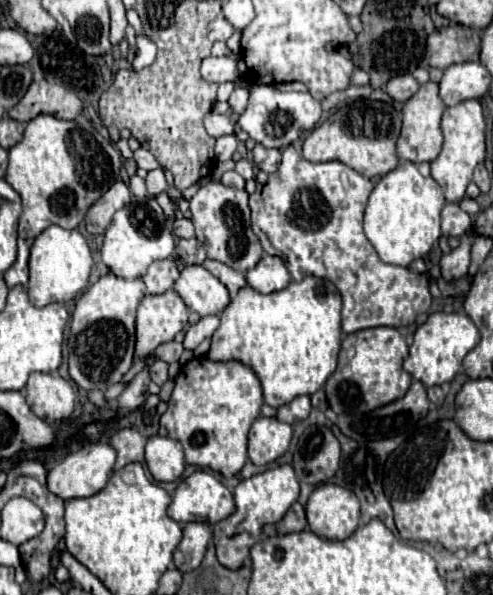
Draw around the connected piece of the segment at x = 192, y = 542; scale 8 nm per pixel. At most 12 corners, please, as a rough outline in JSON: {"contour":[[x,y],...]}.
{"contour":[[206,522],[184,526],[174,552],[180,572],[200,566],[212,532]]}

